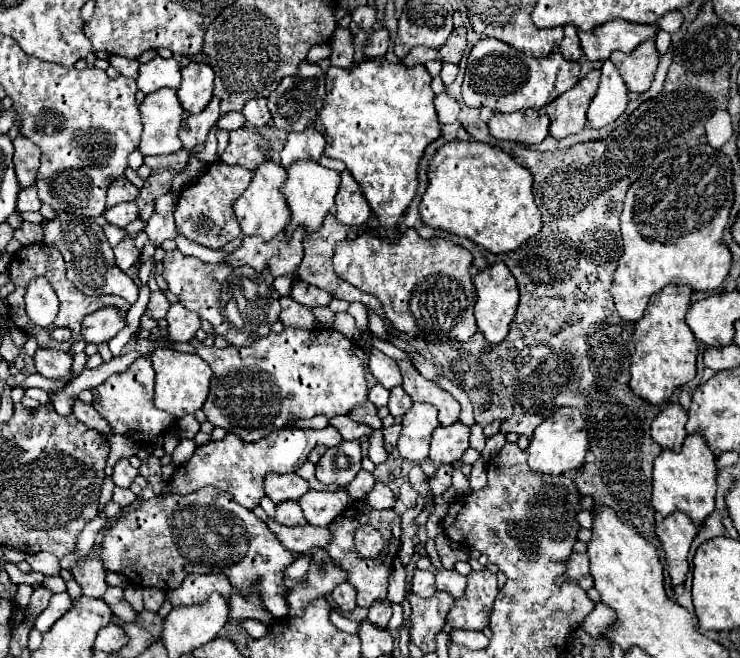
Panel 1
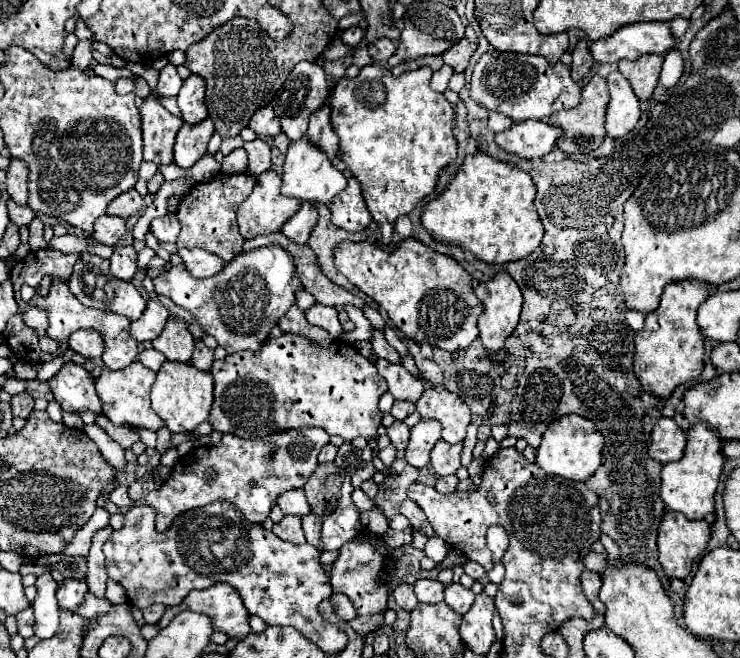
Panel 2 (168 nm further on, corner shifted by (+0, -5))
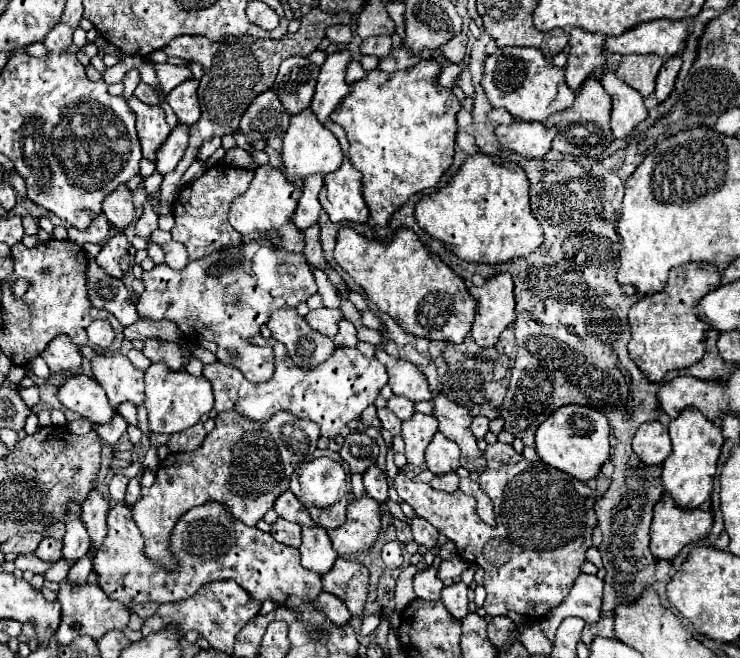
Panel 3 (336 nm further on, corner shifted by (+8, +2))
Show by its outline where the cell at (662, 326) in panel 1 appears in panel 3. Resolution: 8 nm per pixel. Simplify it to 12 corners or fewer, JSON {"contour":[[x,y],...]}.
{"contour":[[716,266],[670,270],[630,308],[628,352],[650,382],[702,358],[694,304]]}

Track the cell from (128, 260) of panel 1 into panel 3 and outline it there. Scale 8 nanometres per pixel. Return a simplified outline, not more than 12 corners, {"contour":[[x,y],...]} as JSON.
{"contour":[[122,232],[106,240],[96,262],[108,276],[122,276],[130,244]]}

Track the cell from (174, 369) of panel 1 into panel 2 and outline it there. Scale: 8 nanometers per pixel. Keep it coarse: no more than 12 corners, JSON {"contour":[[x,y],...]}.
{"contour":[[166,361],[152,409],[172,433],[208,419],[212,375]]}

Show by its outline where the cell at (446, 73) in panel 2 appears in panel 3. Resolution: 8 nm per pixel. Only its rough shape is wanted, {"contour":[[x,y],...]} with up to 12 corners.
{"contour":[[440,64],[436,80],[440,86],[454,86],[460,66]]}

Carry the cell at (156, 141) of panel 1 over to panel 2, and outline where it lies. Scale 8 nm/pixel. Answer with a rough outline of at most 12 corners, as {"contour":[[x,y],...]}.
{"contour":[[154,95],[142,103],[144,161],[172,163],[184,121]]}

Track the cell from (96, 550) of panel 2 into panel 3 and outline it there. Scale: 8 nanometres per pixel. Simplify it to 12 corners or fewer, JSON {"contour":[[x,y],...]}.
{"contour":[[96,490],[82,506],[80,520],[98,552],[106,528],[108,500]]}

